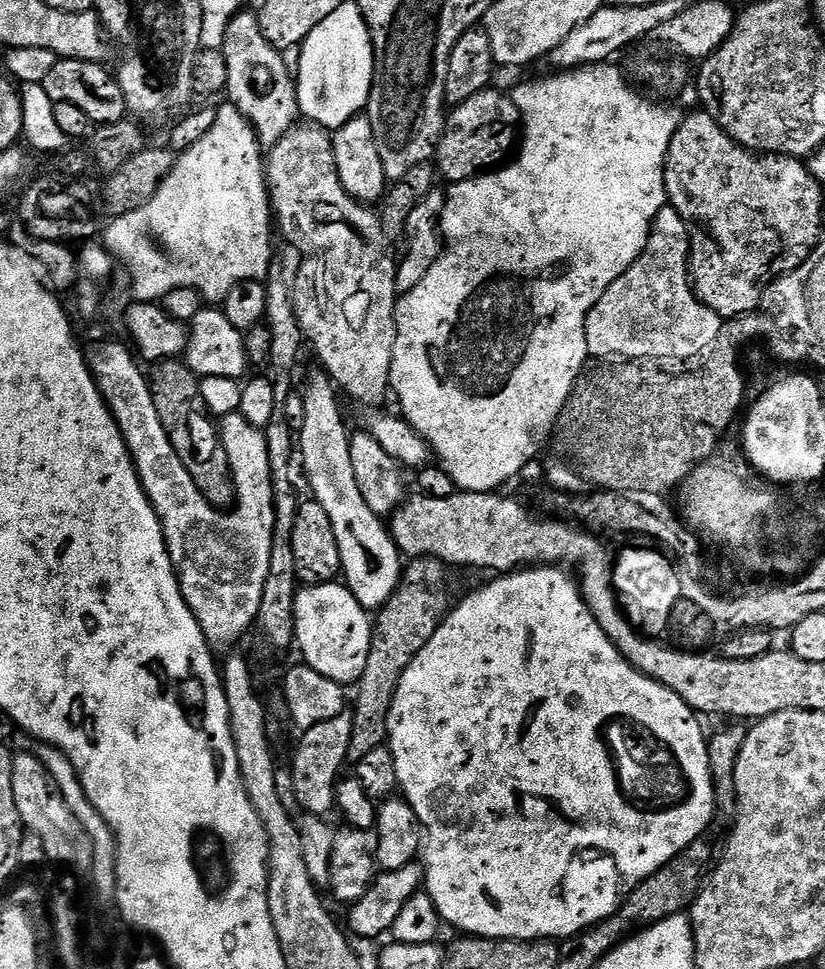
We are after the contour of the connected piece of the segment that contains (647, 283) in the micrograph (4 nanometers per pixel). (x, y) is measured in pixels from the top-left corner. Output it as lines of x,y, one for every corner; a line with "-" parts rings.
671,206
664,207
652,223
652,237
642,254
590,310
584,323
589,357
619,358
621,361
656,362
652,360
688,360
711,349
718,338
722,317
696,297
688,271
688,254
692,250
690,225

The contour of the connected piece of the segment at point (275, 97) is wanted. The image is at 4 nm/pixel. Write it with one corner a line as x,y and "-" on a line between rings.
242,10
226,26
222,49
228,75
227,99
248,119
256,138
270,150
287,132
297,127
301,119
293,73
284,65
281,49
270,46
260,29
259,15

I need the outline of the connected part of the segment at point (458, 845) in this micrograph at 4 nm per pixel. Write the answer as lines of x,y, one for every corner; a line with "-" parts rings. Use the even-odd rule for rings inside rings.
537,566
534,568
522,568
519,572
500,574
489,580
492,581
485,588
480,588
477,592
470,593
460,605
457,603
449,611
448,615
436,627
436,632
430,638
430,642
426,642
426,646
422,646
422,650
414,658
414,662
410,662
406,674
402,674
402,682
398,682
398,690
394,694
394,702
390,706
388,743
386,746
394,754
394,762
398,766
399,791
406,797
409,806
414,810
414,814
418,814
418,822
420,823
420,831
422,833
424,888
429,898
434,902
441,921
445,925
453,924
454,927
461,928
461,933
470,936
482,936
485,940
555,940
563,942
569,936
578,936
582,930
586,930
590,926
594,926
598,922
613,916
620,908
621,902
643,880
650,878
650,874
654,874
662,866
666,866
666,862
670,862
670,858
674,858
679,852
686,850
686,846
690,846
695,840
701,839
705,835
704,831
707,830
708,823
712,820
709,815
712,815
712,812
710,808
709,810
704,808
703,804
712,806
716,803
716,788
712,784
710,758
708,757
709,737
706,735
706,732
704,736
704,728
700,725
701,717
690,705
682,702
682,698
678,698
678,694
674,694
674,690
670,690
666,686
662,686
662,682
642,674
637,668
630,666
630,662
626,662
626,658
622,658
622,654
614,646
614,642
610,642
610,638
606,638
606,634
602,634
602,626
598,626
594,614
590,614
590,606
586,606
584,594
580,591
579,583
563,567
-
618,726
624,730
624,734
626,734
624,738
626,738
628,746
632,746
632,748
628,748
624,744
624,764
622,764
622,760
620,760
620,756
616,752
614,740
612,740
612,732
-
672,792
686,792
686,794
690,794
686,798
690,798
690,802
694,804
670,810
674,816
664,815
664,812
668,813
668,808
672,808
672,804
680,804
680,800
676,800
676,796
672,796

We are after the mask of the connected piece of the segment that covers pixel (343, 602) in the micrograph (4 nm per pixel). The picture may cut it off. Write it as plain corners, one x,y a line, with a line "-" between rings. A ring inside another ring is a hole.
316,370
316,373
308,380
308,385
302,389
302,395
306,402
306,422
302,422
302,430
298,434
298,452
304,455
304,472
308,475
308,484
312,487
311,499
317,500
330,517
330,523
334,526
334,538
338,538
338,550
340,551
340,570
346,577
348,575
348,588
340,585
340,582
332,581
326,584
305,585
301,587
295,596
295,645
300,650
303,663
308,664
312,670
316,670
323,677
336,681
341,686
359,683
367,659
370,654
370,642
372,641
373,619
362,608
359,600
352,594
361,588
360,600
368,604
372,600
372,584
399,584
402,575
402,553
397,544
392,540
389,525
381,517
376,516
366,506
366,498
362,498
358,491
358,478
354,474
354,466
350,459
350,428
344,425
344,412
340,409
341,397
338,389
327,372

